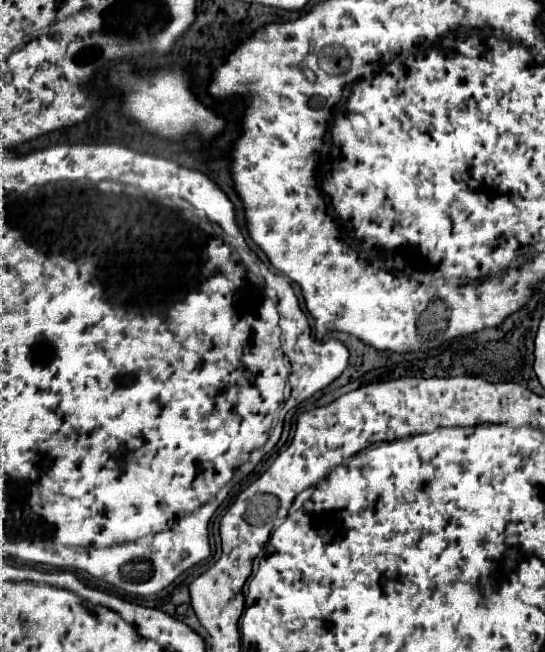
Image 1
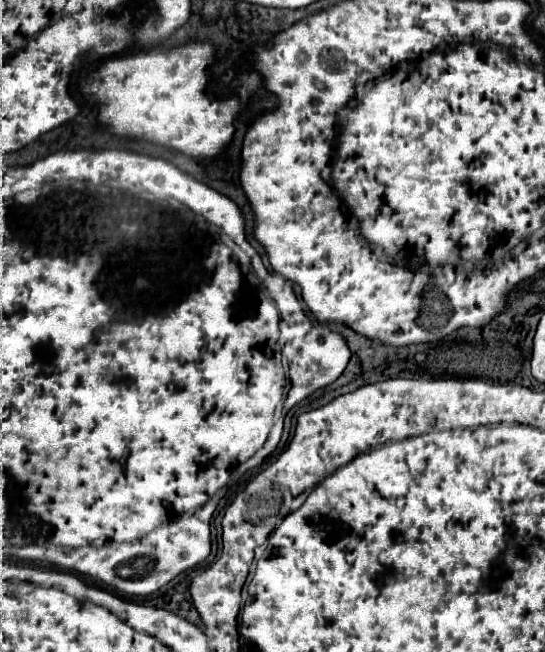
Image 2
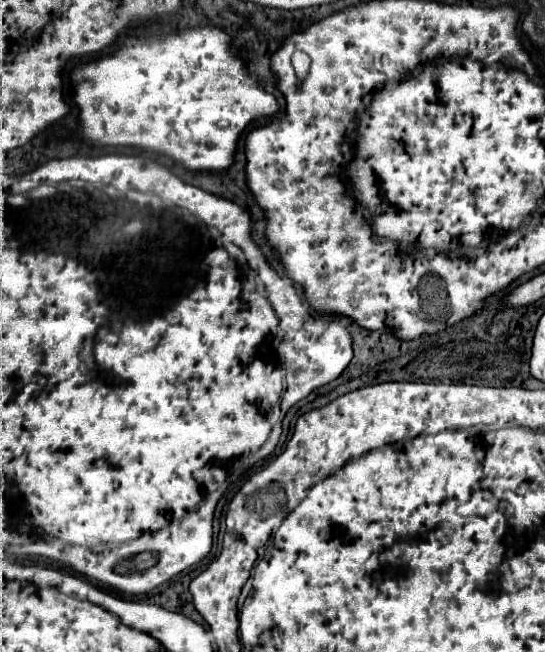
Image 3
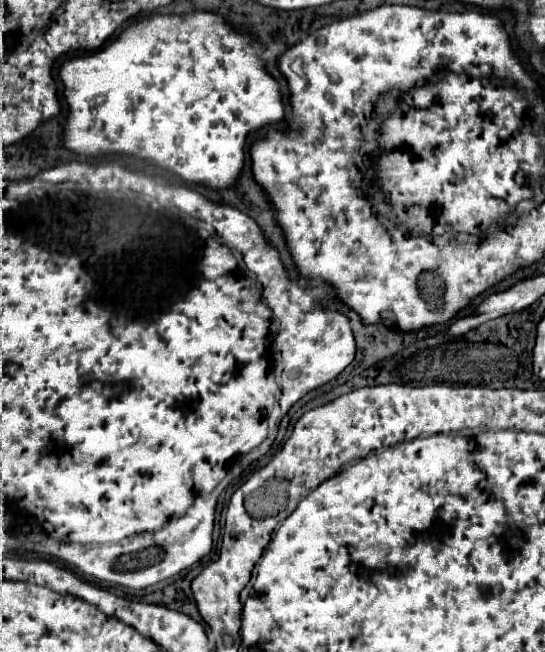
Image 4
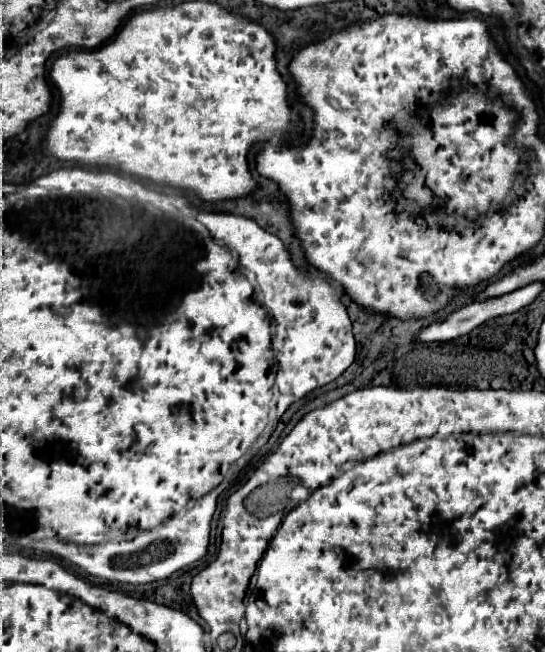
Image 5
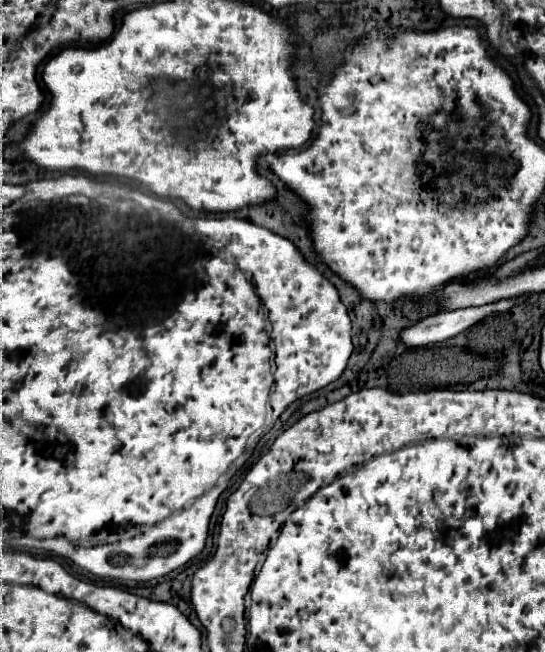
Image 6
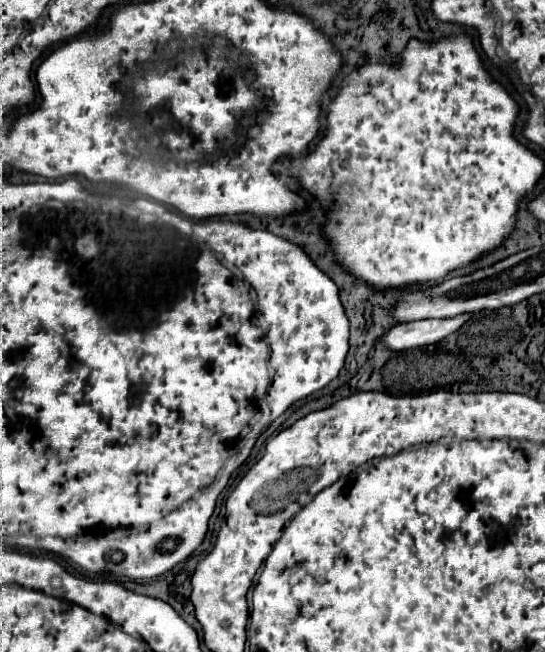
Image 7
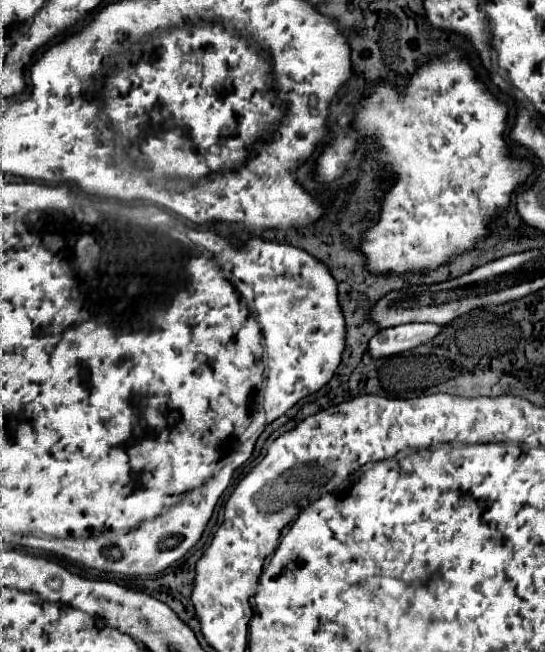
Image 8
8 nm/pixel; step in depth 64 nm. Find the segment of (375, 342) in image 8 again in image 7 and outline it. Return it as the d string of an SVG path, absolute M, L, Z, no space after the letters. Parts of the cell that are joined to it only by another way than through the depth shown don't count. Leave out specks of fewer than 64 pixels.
M470 312L458 314L454 318L426 318L426 320L414 320L394 326L382 336L382 342L392 350L408 350L418 346L428 346L444 340L458 328L462 328L470 320Z

